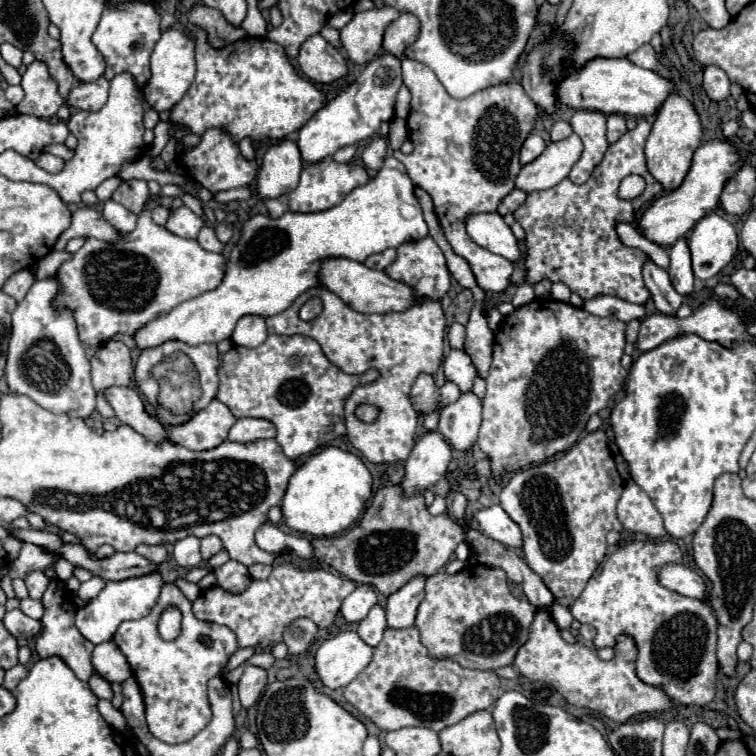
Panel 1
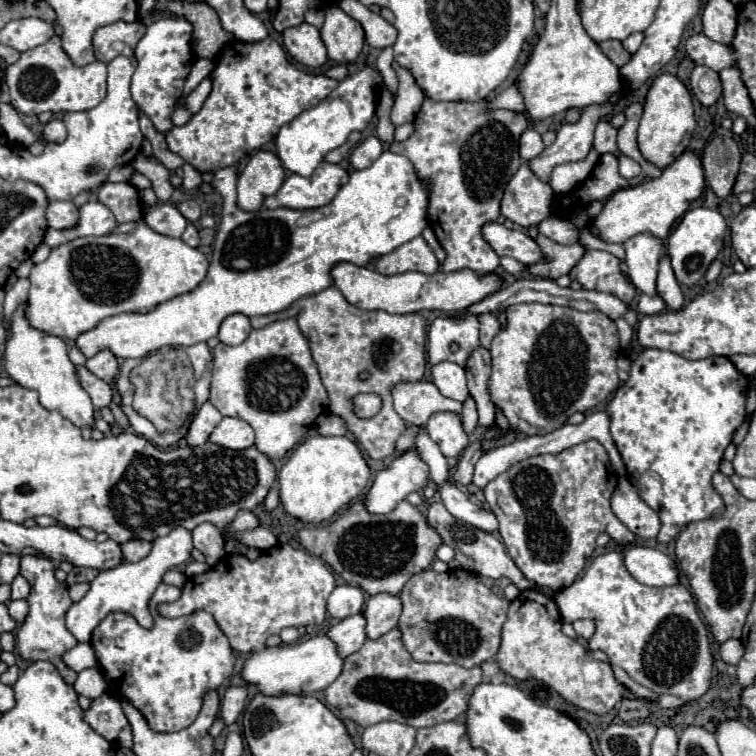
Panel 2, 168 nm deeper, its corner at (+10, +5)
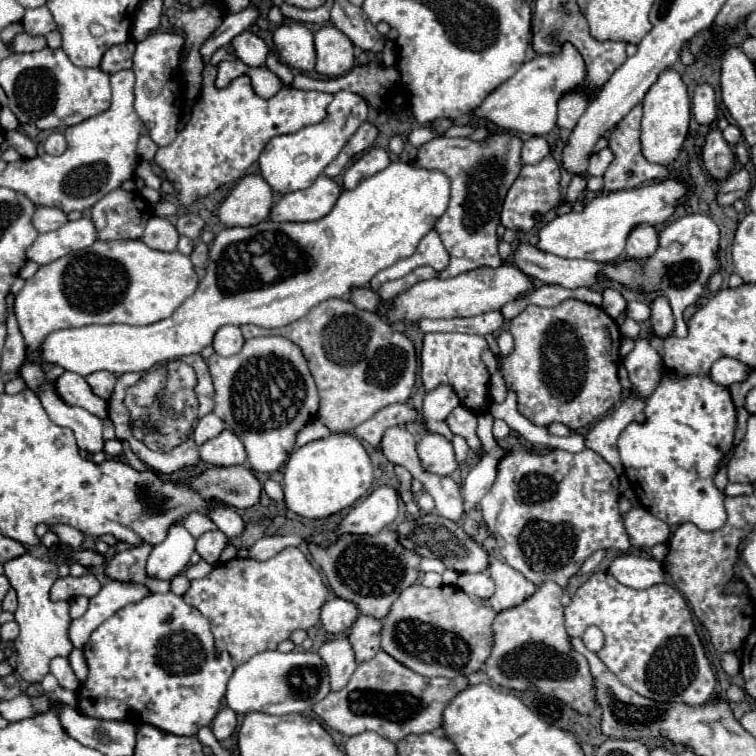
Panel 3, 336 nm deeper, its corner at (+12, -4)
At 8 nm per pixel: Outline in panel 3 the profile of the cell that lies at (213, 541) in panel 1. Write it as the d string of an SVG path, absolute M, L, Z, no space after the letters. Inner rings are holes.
M206 531L204 535L198 537L196 551L202 555L204 561L216 563L226 545L228 545L228 537L222 531Z

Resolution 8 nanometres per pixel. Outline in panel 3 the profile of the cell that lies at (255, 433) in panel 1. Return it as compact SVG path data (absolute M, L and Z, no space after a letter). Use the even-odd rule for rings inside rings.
M222 431L218 437L200 445L200 457L204 463L216 465L216 467L230 467L230 465L246 463L244 445L232 431Z

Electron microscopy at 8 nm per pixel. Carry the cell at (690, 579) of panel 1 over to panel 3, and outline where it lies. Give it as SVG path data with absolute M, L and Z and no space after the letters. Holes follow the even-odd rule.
M620 555L610 563L608 569L622 585L634 587L634 589L648 589L652 585L658 585L664 581L666 573L662 563L656 559L644 559L634 555Z

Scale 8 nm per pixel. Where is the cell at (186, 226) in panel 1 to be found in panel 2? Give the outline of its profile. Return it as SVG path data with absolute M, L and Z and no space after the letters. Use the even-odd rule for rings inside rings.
M158 204L158 206L152 206L150 212L146 214L144 222L164 234L164 236L176 236L180 238L184 228L188 226L188 220L182 216L182 212L174 206L174 204Z

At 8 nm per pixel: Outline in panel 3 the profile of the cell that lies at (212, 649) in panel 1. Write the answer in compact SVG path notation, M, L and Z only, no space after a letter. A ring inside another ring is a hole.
M150 593L142 601L118 609L90 635L82 651L88 663L88 677L76 691L78 711L82 715L102 721L148 723L182 737L196 735L200 727L212 723L214 715L220 711L226 683L234 673L232 657L228 653L216 655L208 619L174 593Z

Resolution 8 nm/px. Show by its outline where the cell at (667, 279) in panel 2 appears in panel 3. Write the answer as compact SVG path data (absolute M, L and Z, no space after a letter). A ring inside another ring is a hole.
M658 297L652 303L650 321L652 321L652 333L656 337L664 339L664 337L672 335L672 331L674 331L674 317L672 317L672 309L670 309L668 301L664 301L664 297Z

